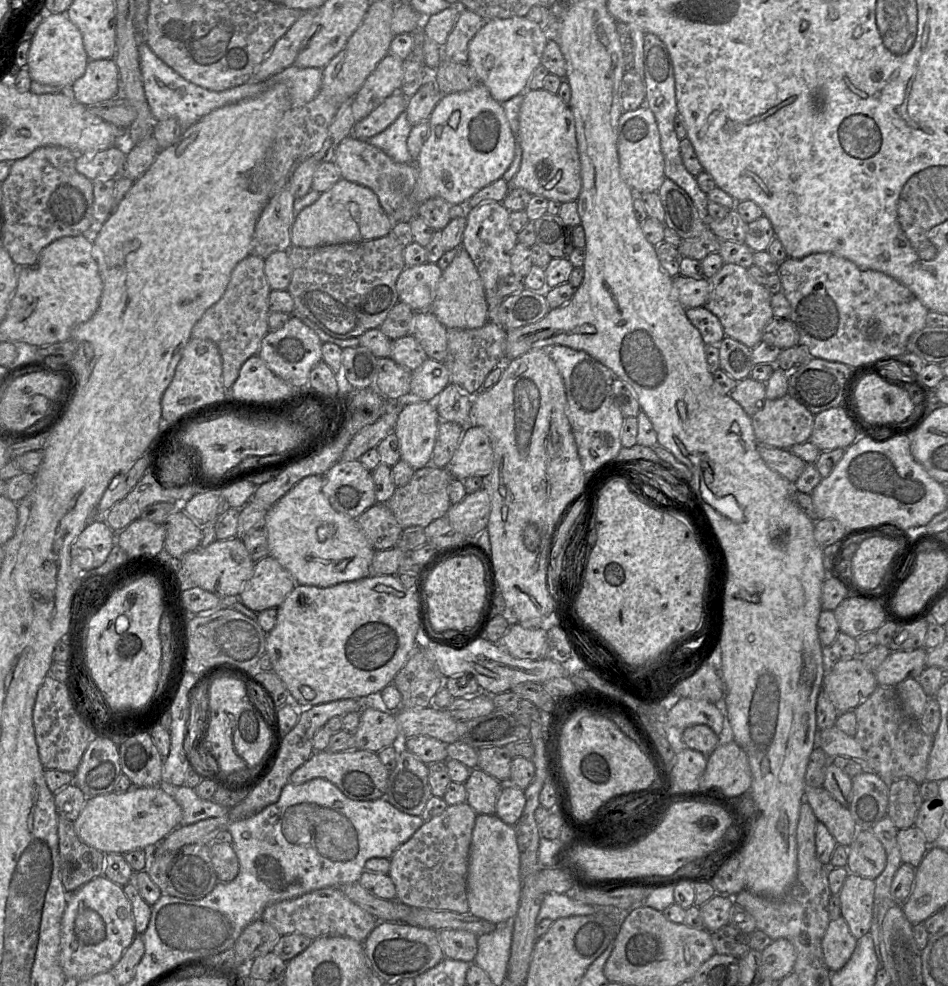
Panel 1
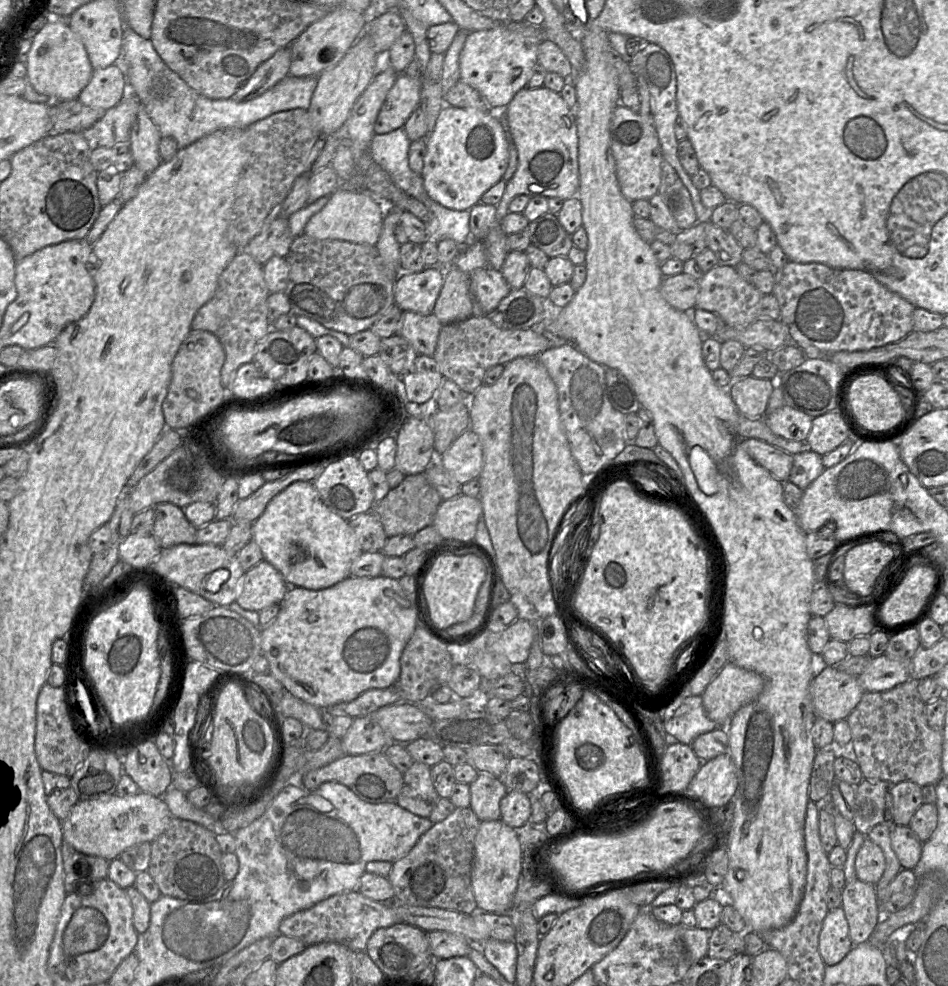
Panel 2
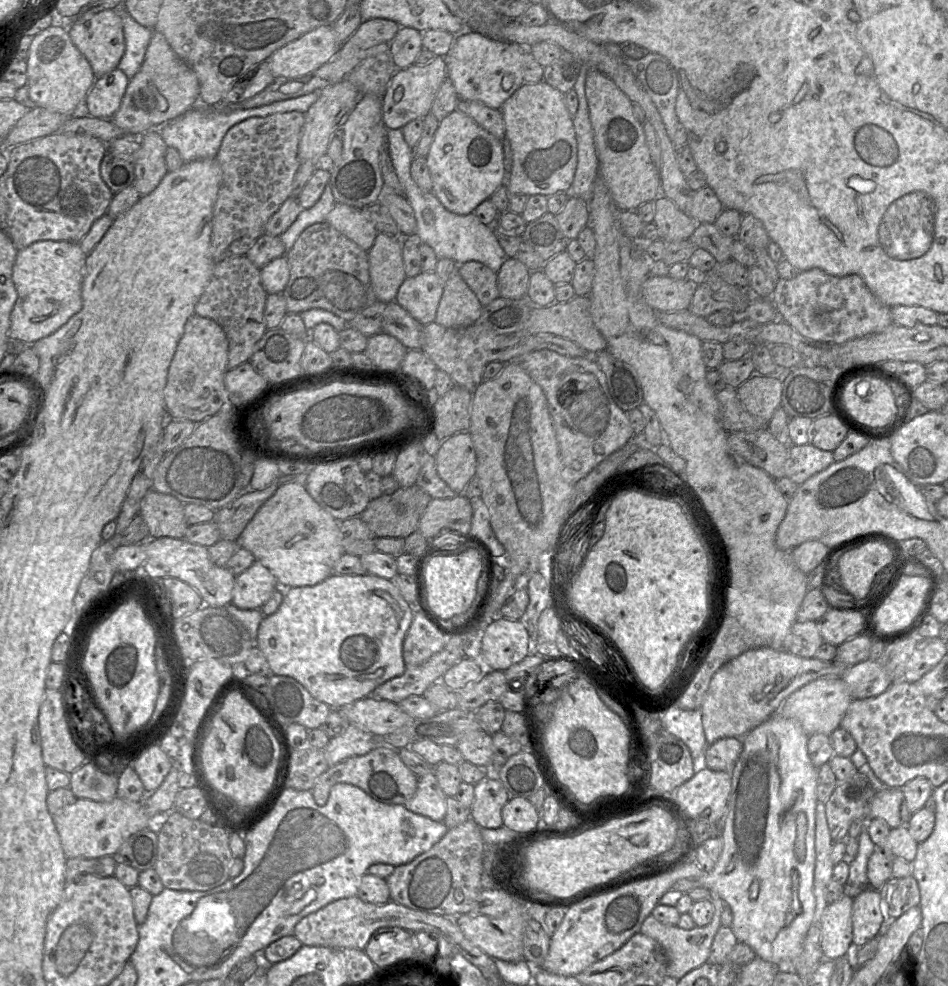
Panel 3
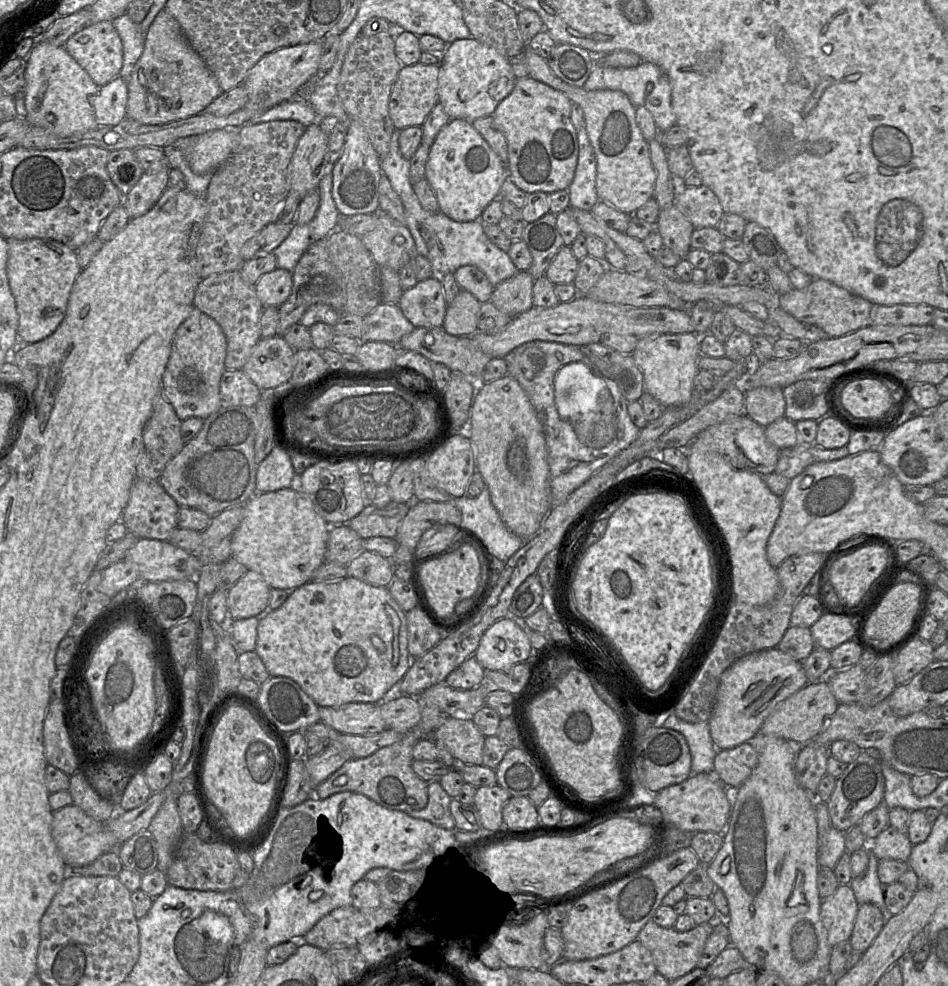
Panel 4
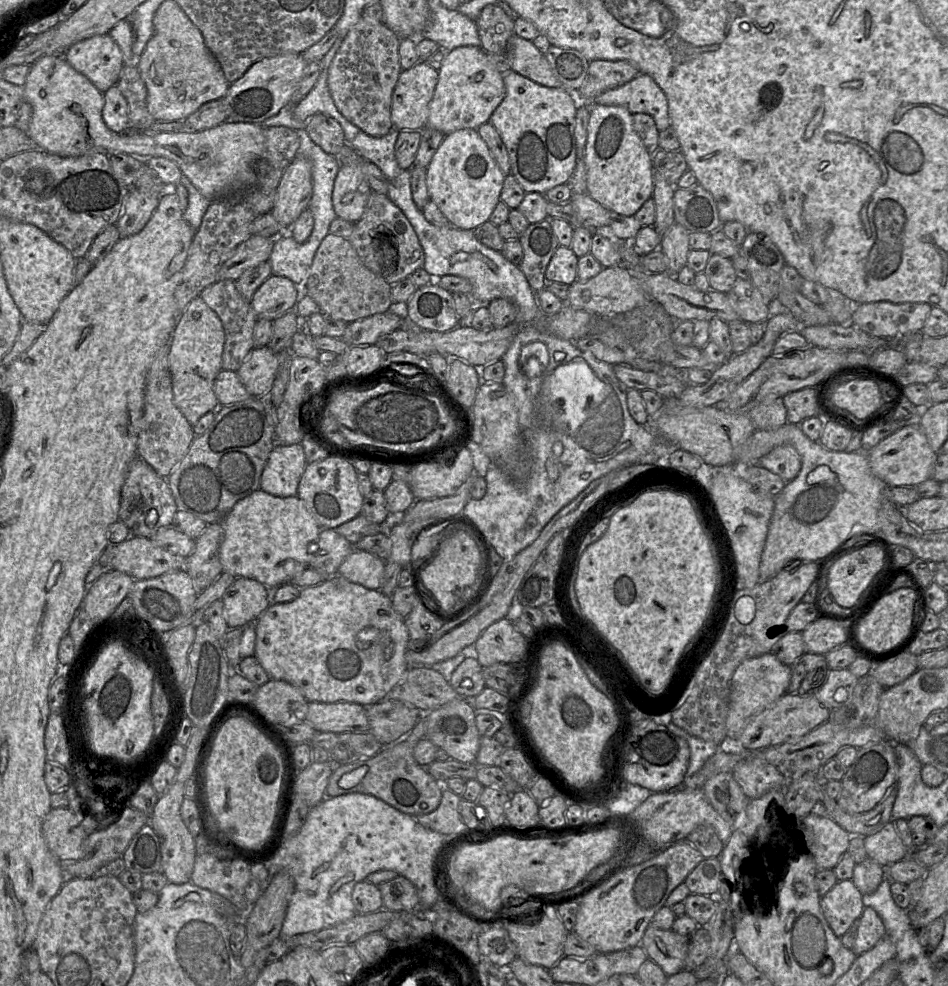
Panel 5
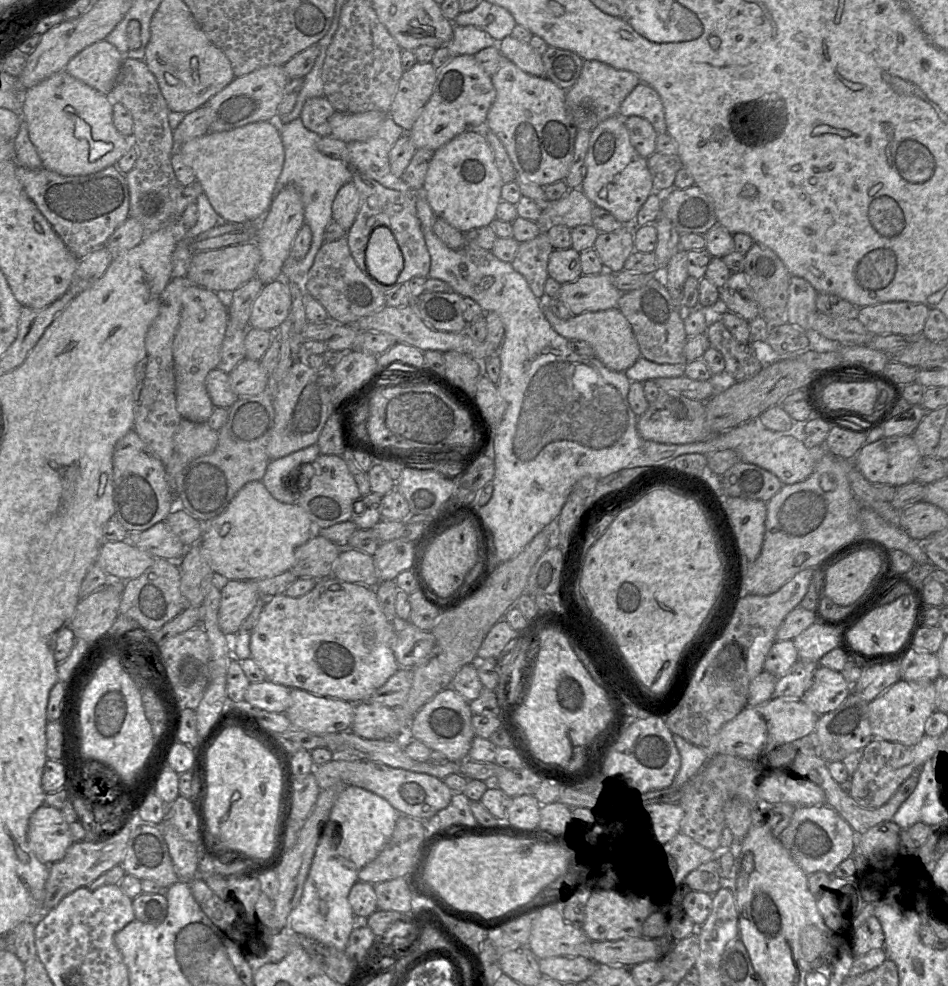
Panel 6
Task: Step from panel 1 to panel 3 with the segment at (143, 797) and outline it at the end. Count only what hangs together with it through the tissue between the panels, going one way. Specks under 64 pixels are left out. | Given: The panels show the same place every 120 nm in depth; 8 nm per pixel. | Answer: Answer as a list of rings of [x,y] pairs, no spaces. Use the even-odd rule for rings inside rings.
[[[119,797],[106,802],[76,799],[74,803],[59,810],[53,816],[53,821],[67,859],[113,856],[131,835],[156,823],[147,814],[143,802]]]

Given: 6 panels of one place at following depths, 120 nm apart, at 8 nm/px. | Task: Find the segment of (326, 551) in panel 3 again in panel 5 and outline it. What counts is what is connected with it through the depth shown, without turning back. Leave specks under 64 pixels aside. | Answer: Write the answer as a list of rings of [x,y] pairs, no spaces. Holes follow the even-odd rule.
[[[261,489],[239,500],[221,523],[223,539],[219,548],[219,559],[223,572],[234,577],[256,579],[269,589],[292,581],[295,575],[310,565],[309,545],[316,542],[322,529],[298,495],[280,497]]]

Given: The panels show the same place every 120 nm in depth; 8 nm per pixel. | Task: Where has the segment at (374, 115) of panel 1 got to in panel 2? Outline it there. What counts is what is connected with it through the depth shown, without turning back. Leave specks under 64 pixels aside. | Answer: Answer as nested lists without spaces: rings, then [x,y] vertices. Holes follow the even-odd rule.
[[[398,73],[377,116],[375,134],[387,134],[404,127],[412,112],[421,104],[421,87],[421,79]]]

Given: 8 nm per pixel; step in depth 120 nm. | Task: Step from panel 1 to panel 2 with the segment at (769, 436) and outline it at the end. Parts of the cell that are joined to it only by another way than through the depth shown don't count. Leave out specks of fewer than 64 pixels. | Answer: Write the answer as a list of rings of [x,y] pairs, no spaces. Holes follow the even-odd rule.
[[[788,405],[765,414],[763,418],[775,435],[793,442],[805,442],[813,422],[812,417]]]

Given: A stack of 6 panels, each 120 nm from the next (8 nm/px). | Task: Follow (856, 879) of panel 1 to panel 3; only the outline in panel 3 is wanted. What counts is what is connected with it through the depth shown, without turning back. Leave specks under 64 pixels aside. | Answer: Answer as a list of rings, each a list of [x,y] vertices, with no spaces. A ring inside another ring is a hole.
[[[868,888],[853,899],[852,945],[859,948],[880,935],[889,922],[878,890]]]

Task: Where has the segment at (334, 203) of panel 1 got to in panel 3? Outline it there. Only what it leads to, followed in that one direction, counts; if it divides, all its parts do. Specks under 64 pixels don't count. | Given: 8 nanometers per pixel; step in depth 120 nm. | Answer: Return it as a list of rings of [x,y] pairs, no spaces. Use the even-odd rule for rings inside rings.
[[[336,203],[326,218],[326,223],[369,252],[378,234],[366,209]]]

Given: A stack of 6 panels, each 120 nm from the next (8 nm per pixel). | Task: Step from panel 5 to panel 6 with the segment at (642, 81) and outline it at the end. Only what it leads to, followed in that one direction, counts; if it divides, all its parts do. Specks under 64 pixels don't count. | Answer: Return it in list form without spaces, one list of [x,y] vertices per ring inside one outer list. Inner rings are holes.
[[[640,82],[623,100],[619,115],[622,118],[643,117],[652,124],[657,134],[667,132],[661,98],[654,88],[644,82]]]

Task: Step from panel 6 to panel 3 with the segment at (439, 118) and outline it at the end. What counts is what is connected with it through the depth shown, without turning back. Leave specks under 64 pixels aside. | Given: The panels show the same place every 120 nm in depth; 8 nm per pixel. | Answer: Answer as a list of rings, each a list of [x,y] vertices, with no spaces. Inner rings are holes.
[[[479,33],[454,35],[449,53],[445,56],[447,77],[453,83],[459,99],[478,101],[492,109],[501,107],[524,83],[524,56],[527,47],[493,40]]]

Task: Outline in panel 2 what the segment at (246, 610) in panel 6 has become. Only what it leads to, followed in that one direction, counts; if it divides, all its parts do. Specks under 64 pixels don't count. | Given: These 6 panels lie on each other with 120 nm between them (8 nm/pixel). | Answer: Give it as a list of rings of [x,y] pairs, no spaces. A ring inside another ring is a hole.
[[[265,559],[245,572],[236,602],[249,611],[260,611],[280,603],[289,585],[282,574]]]

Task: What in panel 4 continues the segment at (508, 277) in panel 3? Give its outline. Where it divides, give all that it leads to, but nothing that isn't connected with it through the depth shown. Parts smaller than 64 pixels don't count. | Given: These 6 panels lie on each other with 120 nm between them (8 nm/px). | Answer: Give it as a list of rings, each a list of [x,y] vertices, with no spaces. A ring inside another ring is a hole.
[[[527,270],[518,271],[494,287],[490,301],[501,312],[516,317],[533,306],[534,280]]]

